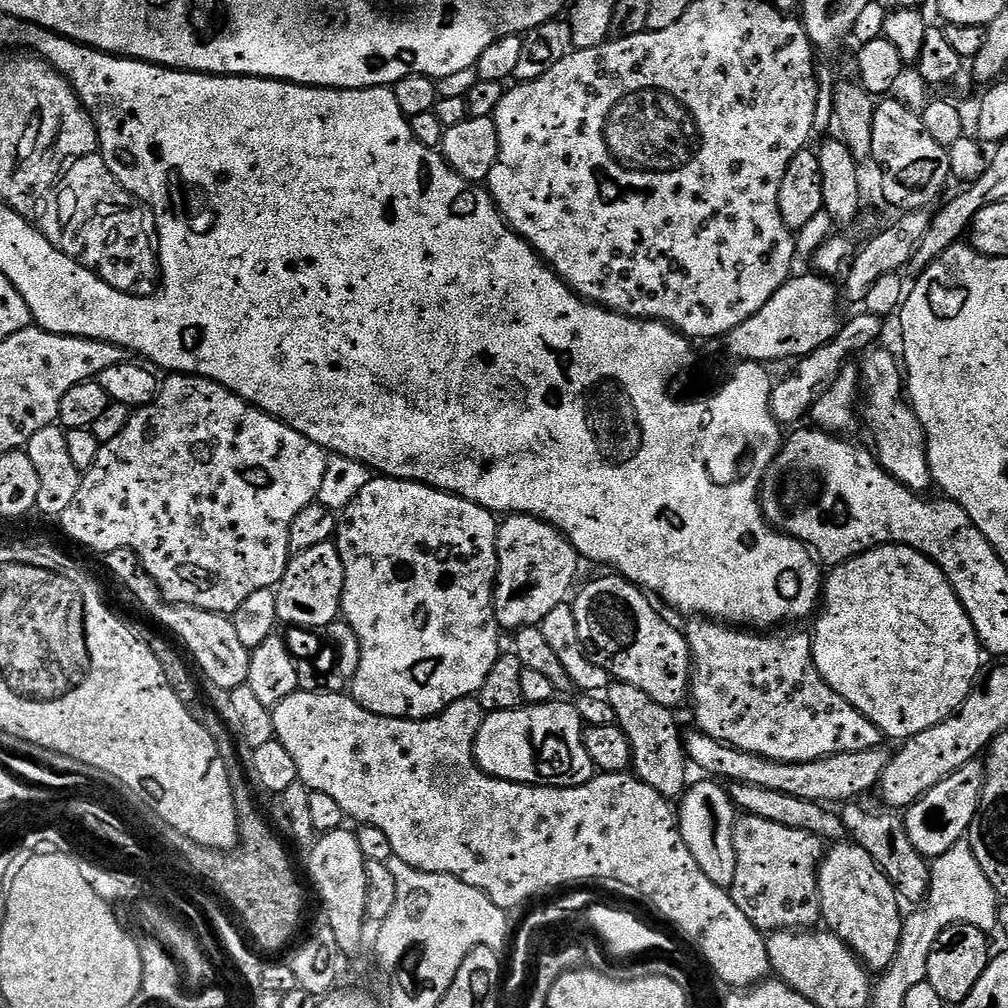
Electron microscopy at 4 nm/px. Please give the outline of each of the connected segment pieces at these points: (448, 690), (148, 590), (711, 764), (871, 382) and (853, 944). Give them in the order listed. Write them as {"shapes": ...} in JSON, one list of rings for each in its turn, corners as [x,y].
{"shapes":[[[[382,475],[372,479],[362,489],[362,494],[358,494],[358,498],[354,498],[354,502],[350,502],[350,506],[346,506],[343,512],[339,513],[334,543],[344,567],[344,593],[340,606],[347,627],[354,630],[360,643],[358,674],[350,681],[350,695],[363,708],[379,716],[399,720],[427,720],[430,716],[445,712],[454,702],[475,697],[479,693],[482,682],[486,682],[486,674],[490,674],[490,666],[494,666],[496,659],[502,655],[502,629],[496,622],[494,607],[498,566],[497,527],[498,520],[493,513],[466,498],[453,496],[450,492],[441,492],[438,488],[420,484],[416,480],[394,480],[391,476]]],[[[123,548],[107,553],[108,568],[124,583],[124,588],[161,624],[161,629],[169,628],[182,643],[188,647],[187,655],[196,659],[198,667],[216,690],[231,690],[248,683],[250,674],[250,652],[238,638],[232,618],[223,616],[221,612],[207,612],[191,608],[185,604],[169,604],[160,595],[158,586],[150,574],[142,566],[138,554],[134,550]]],[[[692,730],[692,733],[684,736],[684,751],[695,767],[697,764],[704,774],[717,781],[762,786],[762,790],[779,790],[781,794],[794,794],[794,798],[806,798],[825,806],[840,806],[845,802],[856,802],[867,797],[864,795],[879,785],[890,759],[889,753],[884,753],[885,749],[879,747],[834,754],[814,762],[787,764],[767,760],[746,750],[737,750],[699,730]]],[[[876,346],[863,357],[864,372],[862,368],[862,412],[864,420],[872,431],[872,440],[876,443],[875,455],[878,457],[880,467],[893,476],[900,484],[905,484],[910,491],[917,494],[927,493],[927,488],[933,487],[932,471],[928,465],[928,441],[924,439],[924,431],[920,420],[912,410],[912,405],[906,399],[906,380],[902,375],[902,364],[887,352],[886,349]]],[[[836,842],[825,851],[823,860],[818,869],[818,890],[820,891],[820,915],[827,931],[841,940],[852,953],[859,958],[861,964],[872,974],[883,974],[894,962],[898,954],[902,930],[904,929],[905,913],[900,913],[901,897],[895,886],[886,878],[886,874],[854,842]]]]}

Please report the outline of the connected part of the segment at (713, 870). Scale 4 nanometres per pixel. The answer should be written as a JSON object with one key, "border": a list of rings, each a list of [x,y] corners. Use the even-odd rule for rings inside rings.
{"border":[[[704,778],[701,784],[695,784],[685,791],[678,804],[680,833],[690,854],[694,854],[694,862],[702,866],[702,874],[706,874],[706,878],[710,878],[710,882],[714,882],[718,887],[731,889],[736,869],[734,834],[738,809],[728,797],[728,789],[723,783]]]}

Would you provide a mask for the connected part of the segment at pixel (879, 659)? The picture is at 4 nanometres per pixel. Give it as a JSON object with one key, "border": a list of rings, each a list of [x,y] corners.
{"border":[[[883,544],[882,547],[871,548],[869,552],[863,552],[844,564],[835,565],[829,572],[832,573],[827,573],[822,589],[822,603],[815,617],[815,620],[817,619],[816,632],[811,633],[812,657],[818,674],[822,674],[825,682],[838,694],[842,694],[842,698],[846,698],[850,706],[866,714],[866,718],[870,718],[870,722],[874,722],[874,726],[878,726],[887,739],[889,736],[892,740],[900,740],[899,742],[907,742],[910,737],[922,734],[922,730],[930,730],[959,712],[966,698],[976,687],[978,677],[981,675],[982,645],[958,594],[952,588],[952,583],[946,578],[942,569],[929,556],[923,556],[922,553],[907,548],[905,544]]]}

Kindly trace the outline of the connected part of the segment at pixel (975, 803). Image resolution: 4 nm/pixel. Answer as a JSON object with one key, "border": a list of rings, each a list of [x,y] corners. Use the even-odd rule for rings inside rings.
{"border":[[[979,759],[971,760],[966,766],[950,774],[948,780],[931,788],[920,801],[903,813],[904,825],[910,842],[914,842],[914,850],[918,850],[926,858],[935,858],[945,854],[946,850],[950,850],[957,842],[967,837],[972,819],[976,817],[976,811],[980,809],[980,792],[984,788],[984,774],[983,763]]]}

